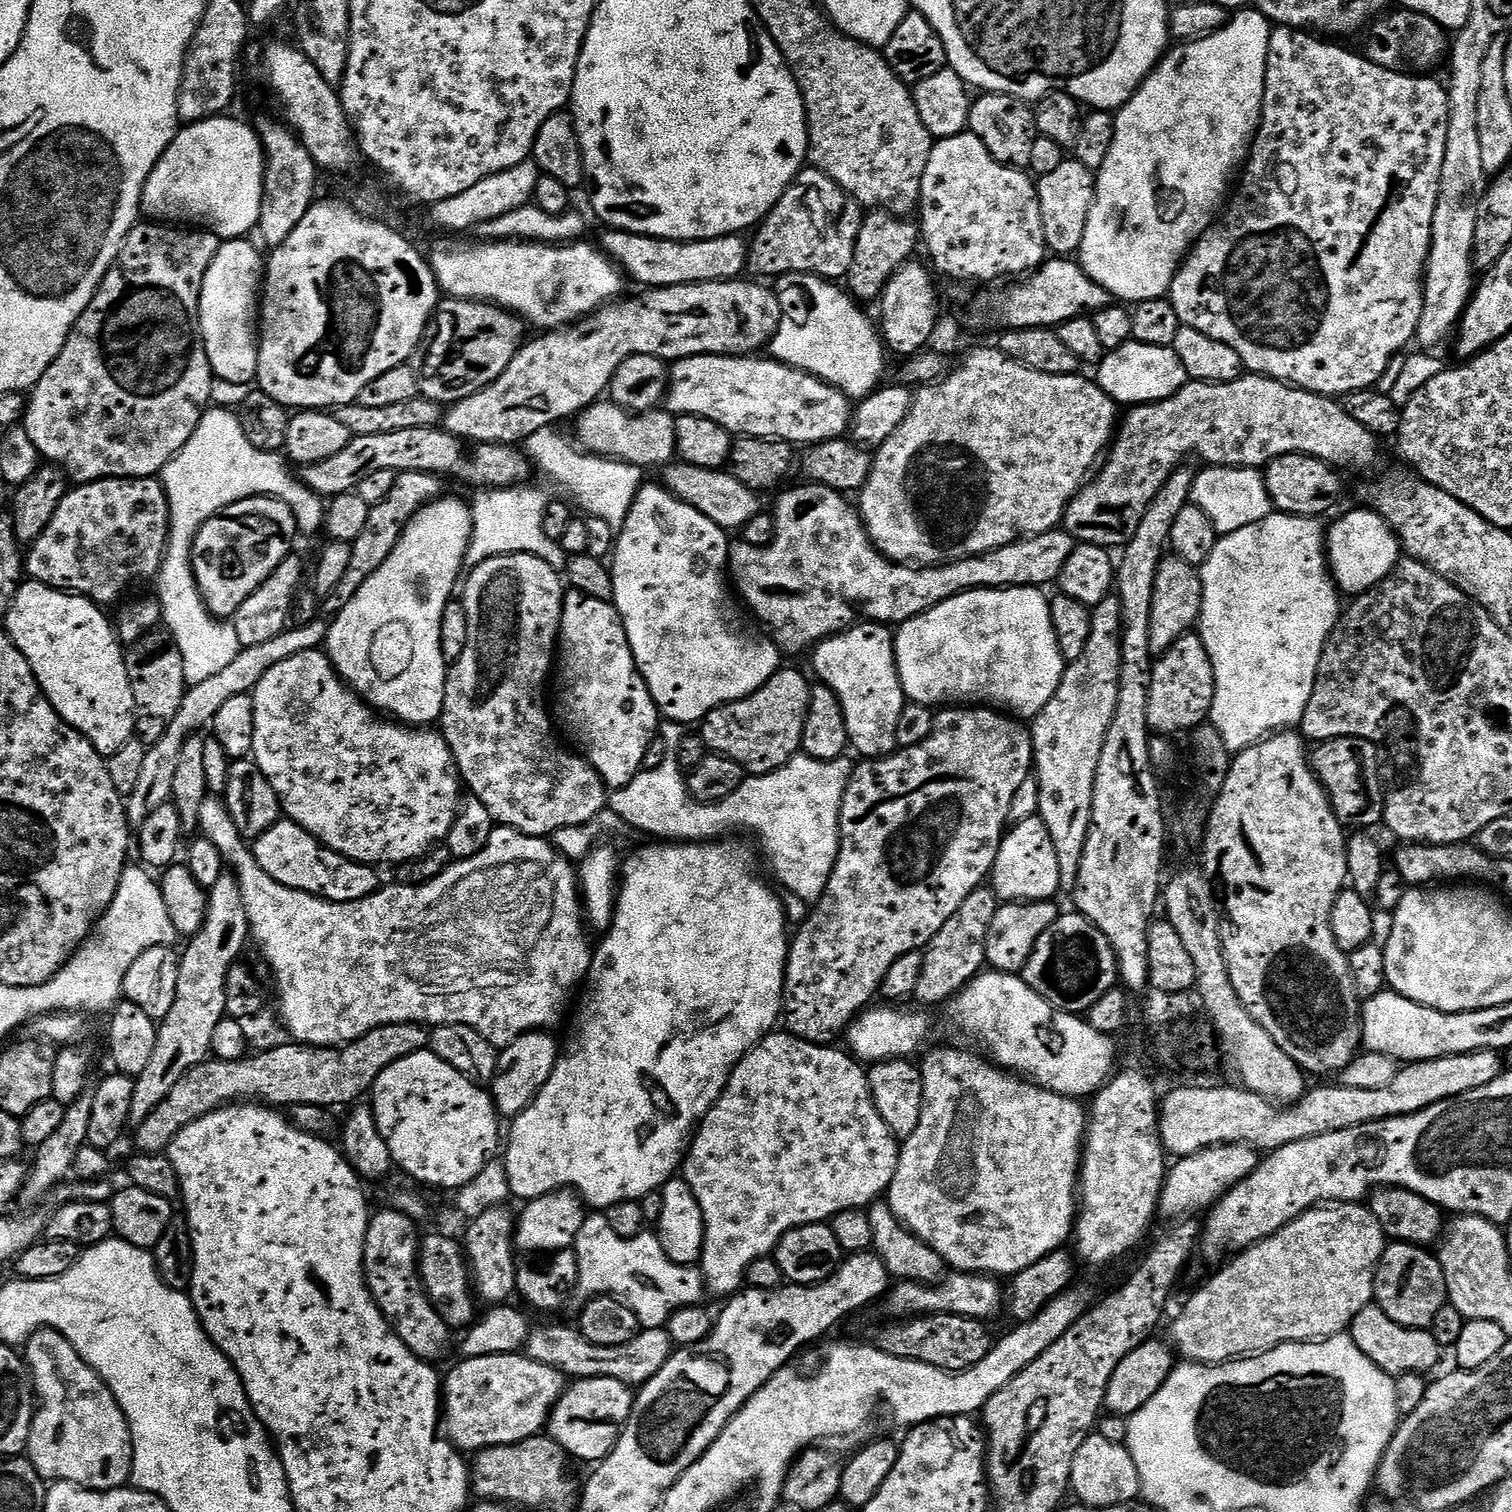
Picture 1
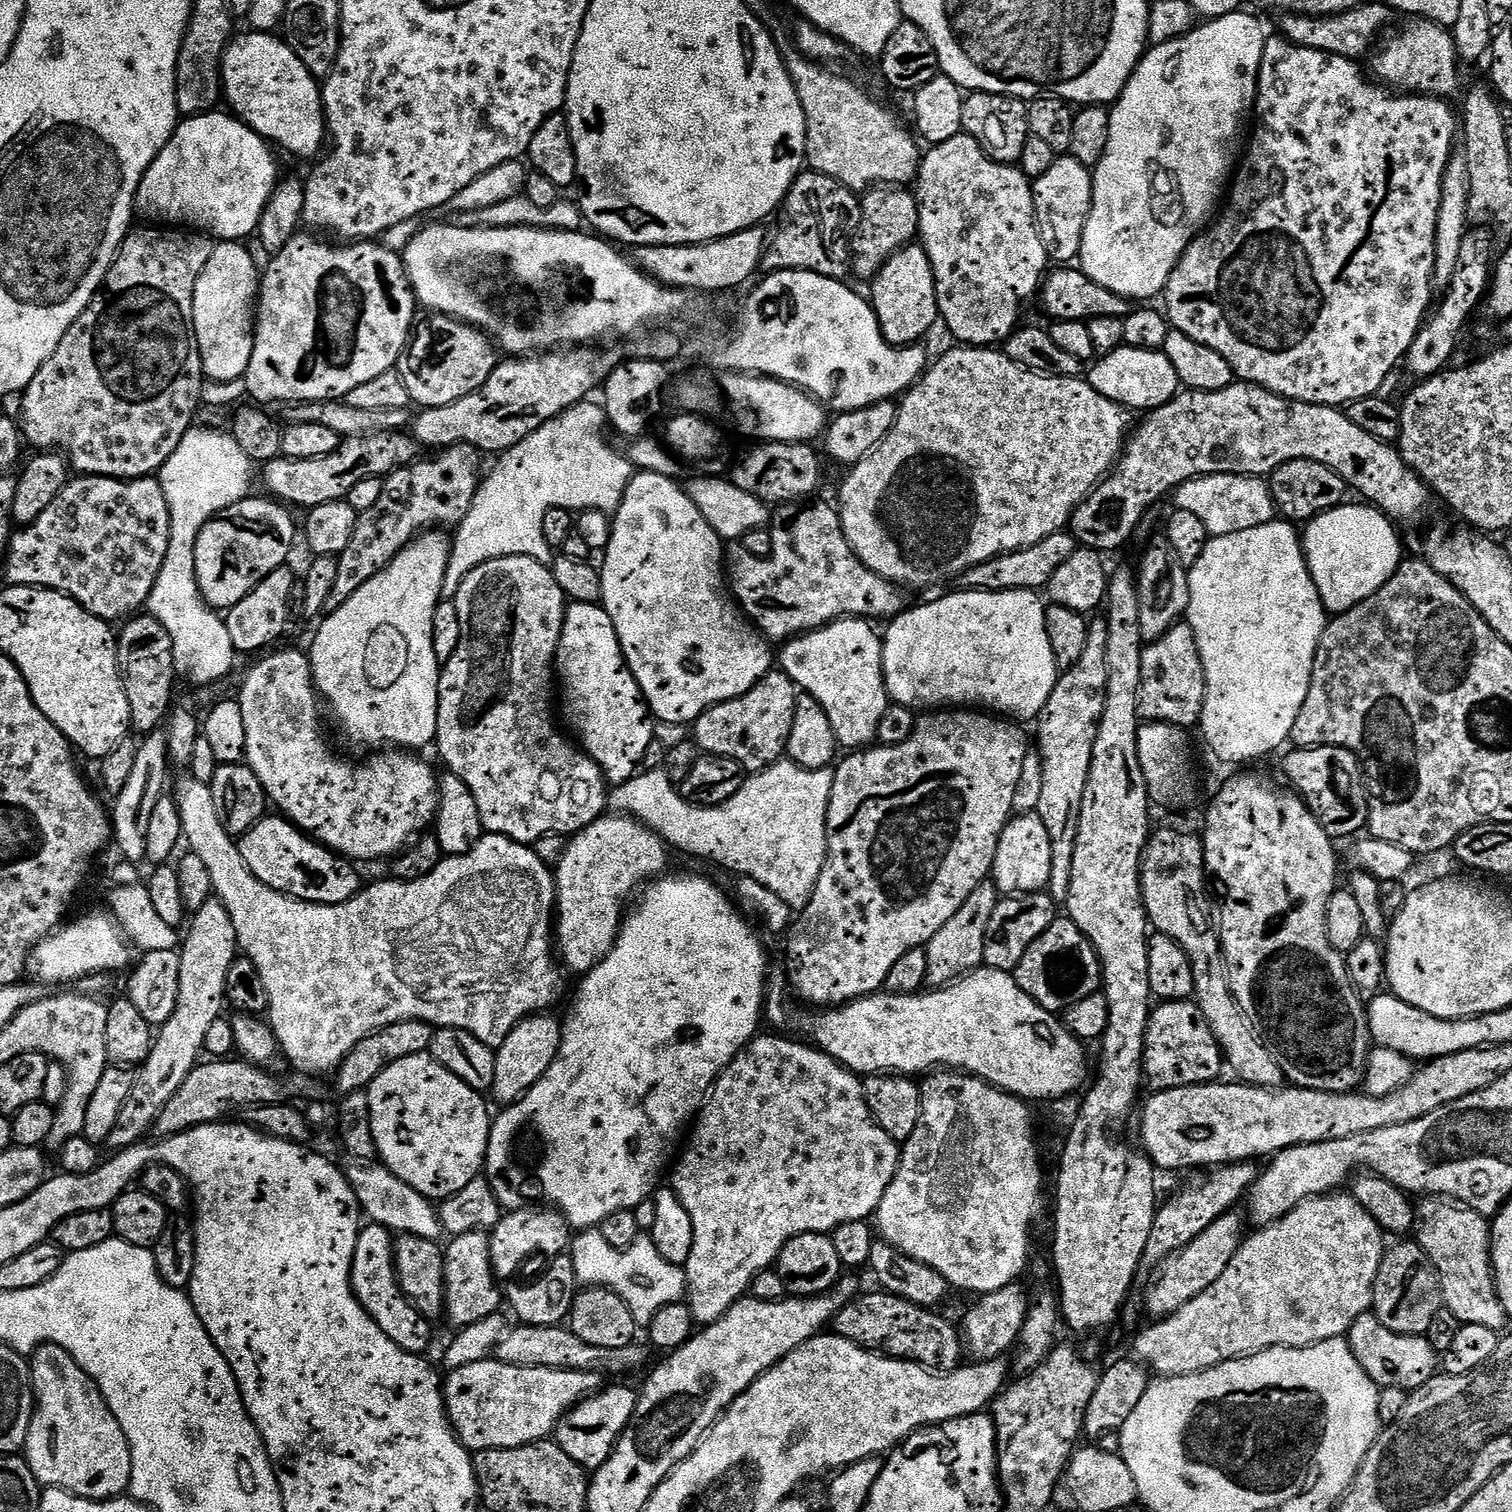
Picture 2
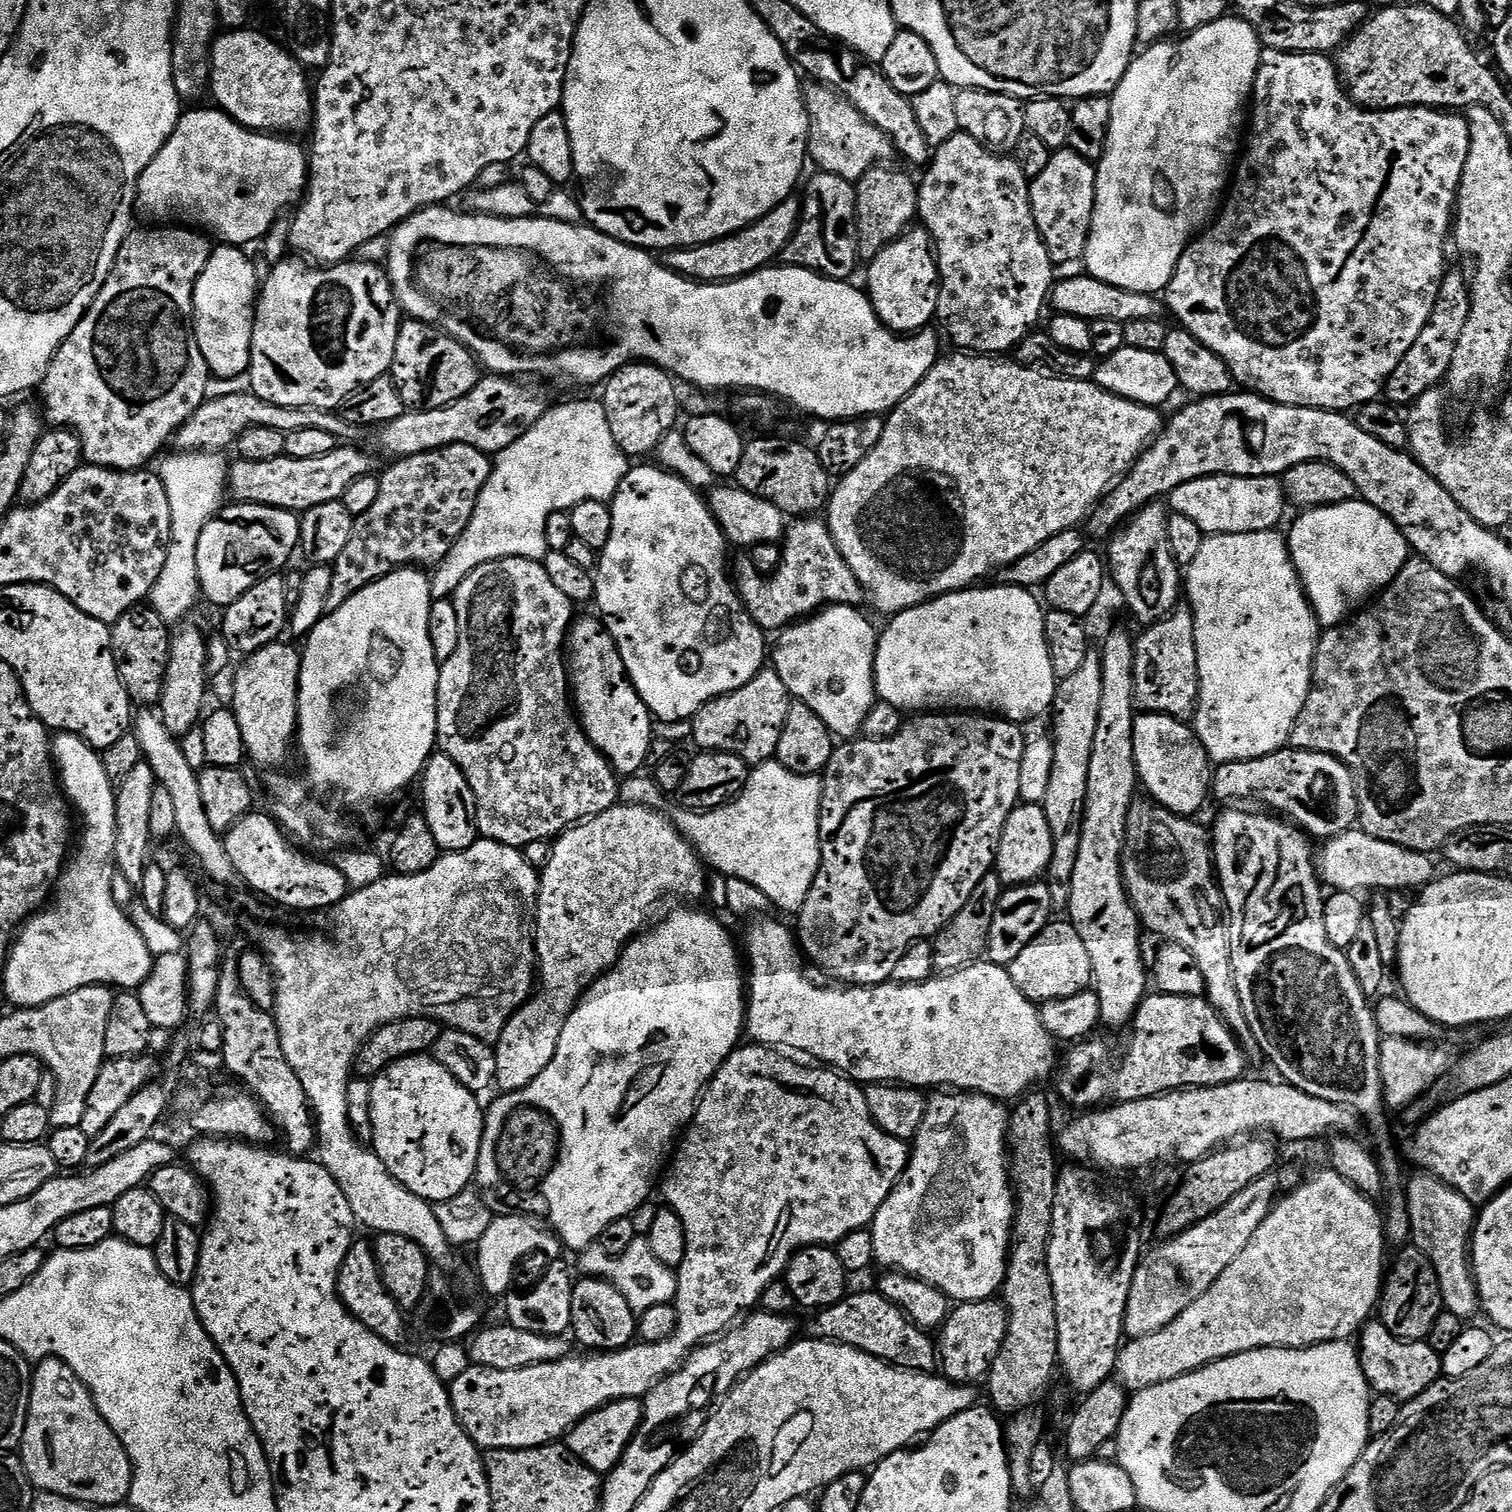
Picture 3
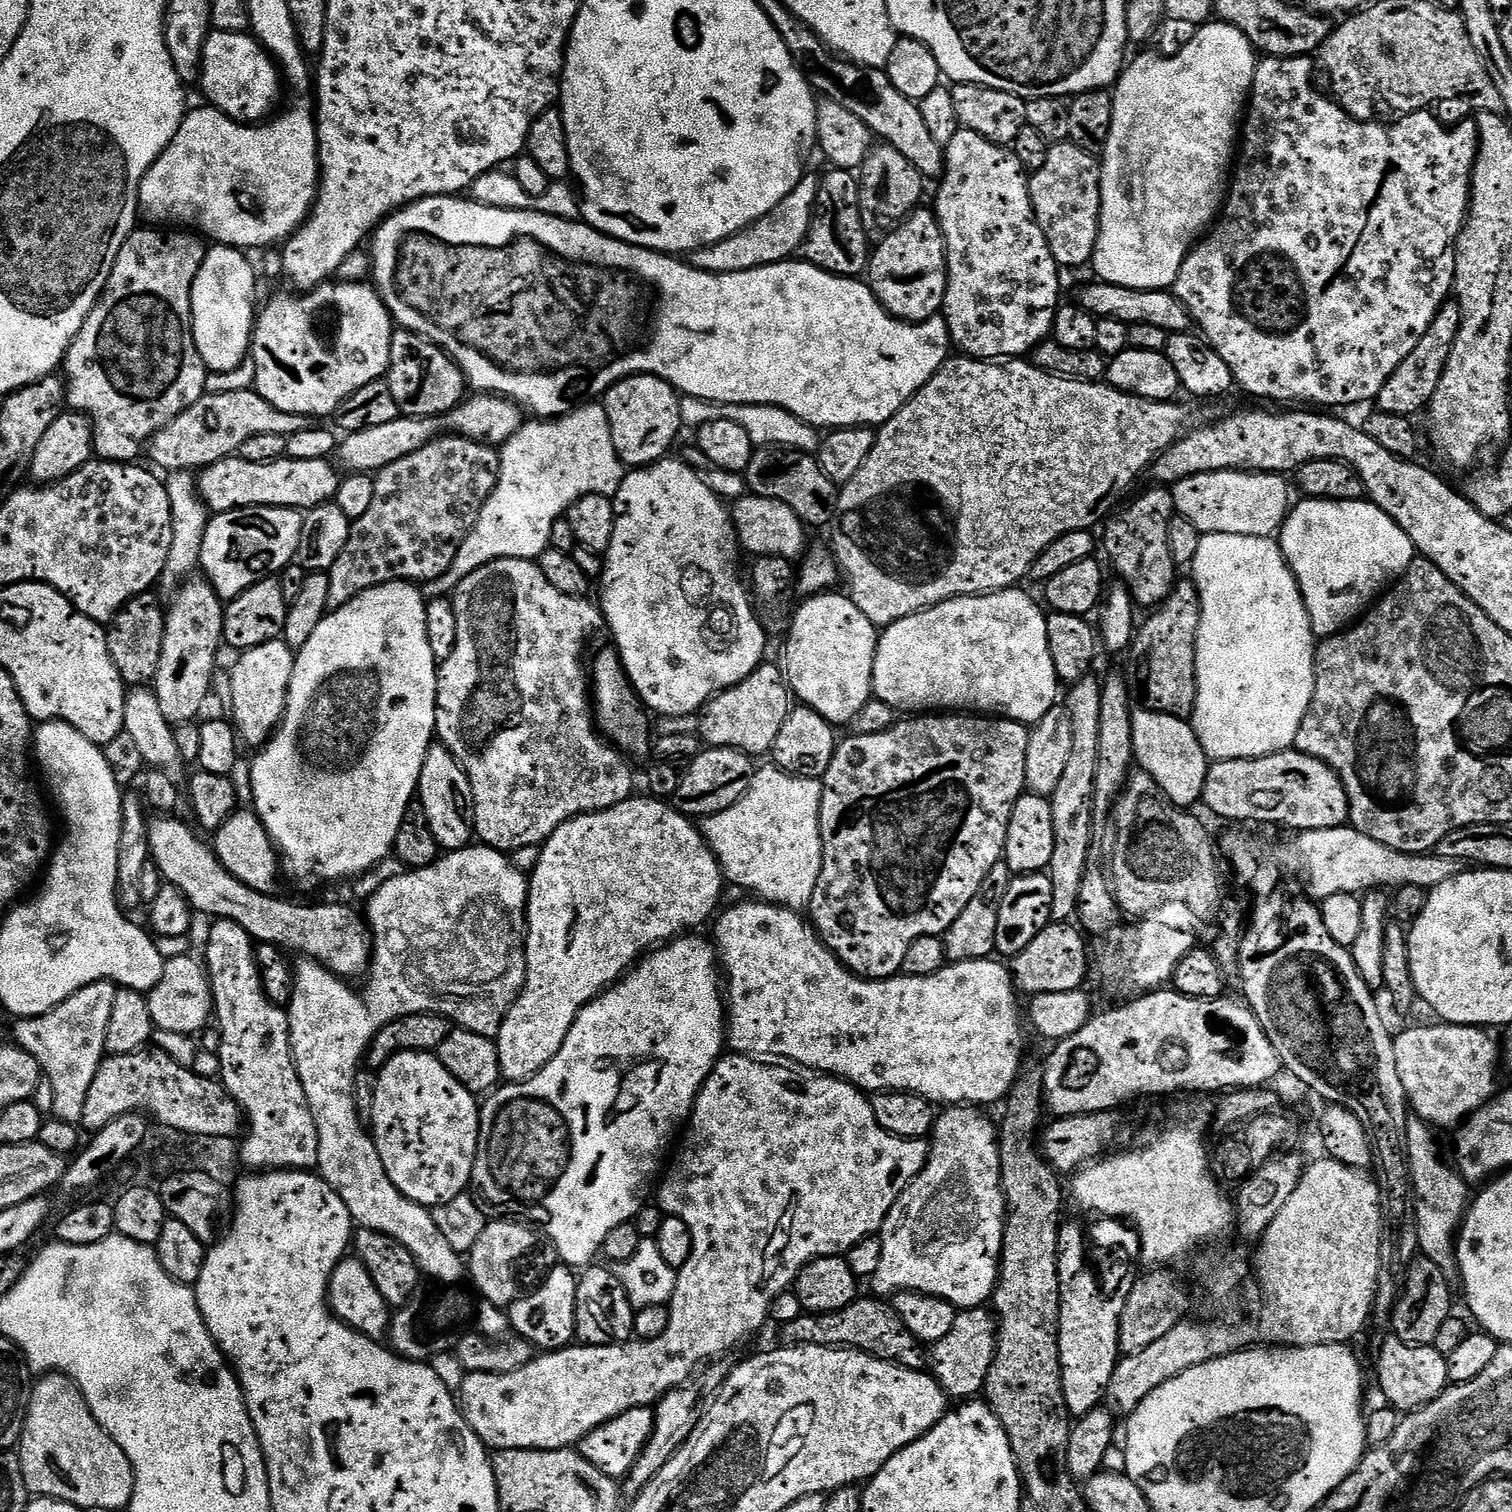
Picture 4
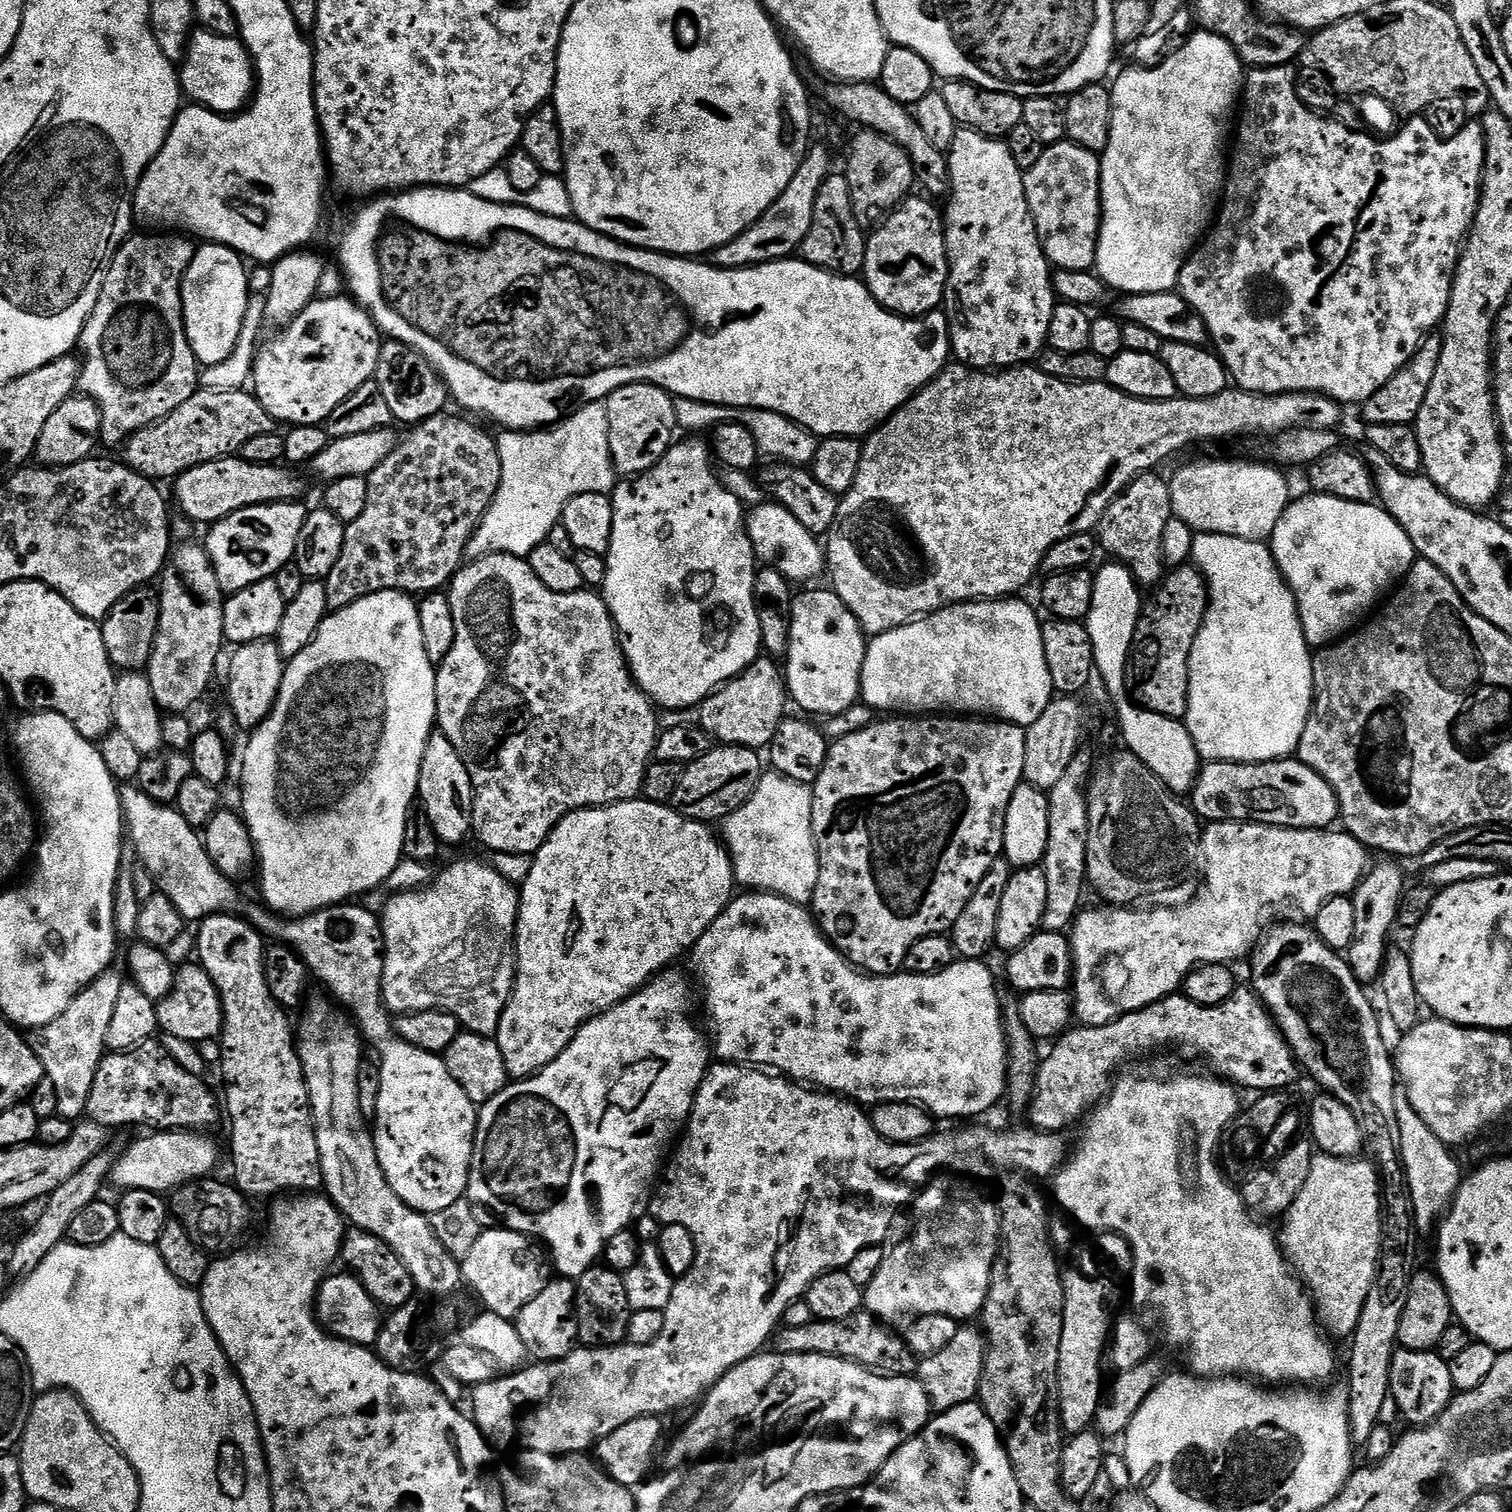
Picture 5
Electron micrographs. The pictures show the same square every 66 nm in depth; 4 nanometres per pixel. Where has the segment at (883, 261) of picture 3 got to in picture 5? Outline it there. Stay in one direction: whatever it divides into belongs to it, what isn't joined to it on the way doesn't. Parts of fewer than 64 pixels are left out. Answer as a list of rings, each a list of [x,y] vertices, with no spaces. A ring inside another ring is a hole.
[[[917,194],[909,195],[908,199],[903,200],[899,206],[893,208],[891,212],[887,213],[884,225],[877,230],[876,233],[869,235],[866,240],[866,247],[864,250],[864,271],[862,273],[863,283],[868,285],[868,290],[871,292],[873,298],[887,308],[889,312],[895,312],[898,316],[905,318],[923,318],[929,312],[937,311],[944,303],[944,291],[948,285],[948,247],[946,246],[946,238],[944,237],[944,221],[945,217],[935,208],[931,199],[925,198],[923,195],[916,196]]]

